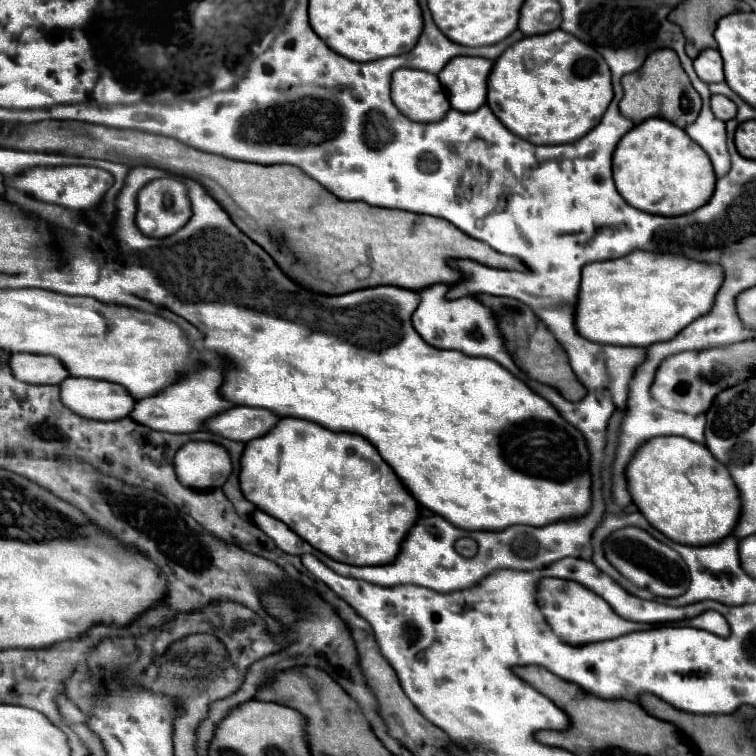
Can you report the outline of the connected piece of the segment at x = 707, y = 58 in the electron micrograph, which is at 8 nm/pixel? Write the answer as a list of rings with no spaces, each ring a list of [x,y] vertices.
[[[712,48],[700,52],[700,56],[694,60],[694,70],[696,70],[698,78],[704,80],[706,84],[722,82],[724,80],[722,56],[720,56],[718,50],[712,50]]]

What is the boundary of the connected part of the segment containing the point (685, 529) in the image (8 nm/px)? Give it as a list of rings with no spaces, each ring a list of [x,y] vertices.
[[[684,436],[654,438],[638,448],[626,470],[634,504],[648,522],[670,540],[692,546],[710,546],[728,538],[740,518],[738,488],[724,464],[698,442]]]

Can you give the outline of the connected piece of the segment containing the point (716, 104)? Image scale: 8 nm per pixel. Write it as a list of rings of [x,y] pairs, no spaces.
[[[712,96],[712,112],[720,120],[732,120],[736,116],[736,104],[726,96]]]

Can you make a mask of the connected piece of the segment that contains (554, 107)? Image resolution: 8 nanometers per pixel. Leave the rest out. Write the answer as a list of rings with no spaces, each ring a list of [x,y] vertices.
[[[560,28],[518,40],[494,62],[488,76],[488,106],[510,132],[532,144],[566,144],[582,138],[602,120],[610,100],[610,68],[604,58]]]

